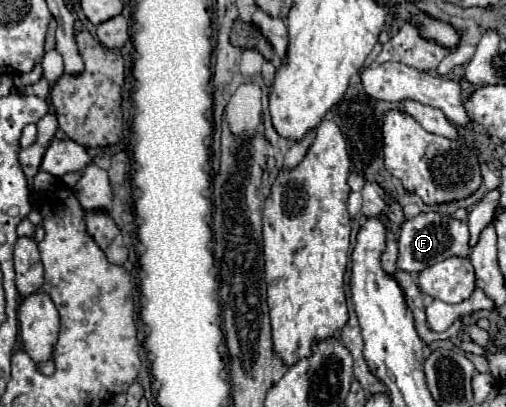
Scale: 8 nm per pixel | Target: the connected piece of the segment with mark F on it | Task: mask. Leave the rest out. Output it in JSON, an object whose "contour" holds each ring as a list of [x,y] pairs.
{"contour":[[[419,213],[413,219],[407,219],[399,231],[399,269],[407,273],[419,273],[429,265],[435,265],[449,257],[467,257],[469,249],[469,231],[467,223],[453,219],[445,213]]]}

